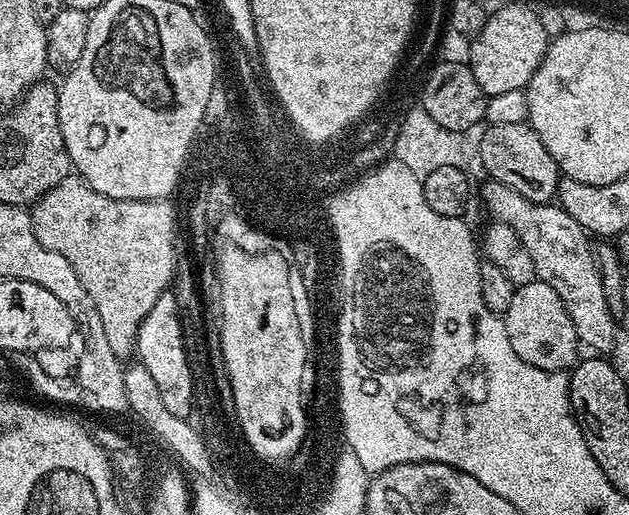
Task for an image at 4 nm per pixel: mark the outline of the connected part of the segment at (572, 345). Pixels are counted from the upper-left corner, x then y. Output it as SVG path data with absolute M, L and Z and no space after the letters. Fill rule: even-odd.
M534 281L516 288L511 297L511 305L503 312L507 341L511 341L511 349L527 365L535 365L535 369L544 371L564 371L578 362L579 342L572 324L567 315L567 308L559 299L559 294L549 284Z

